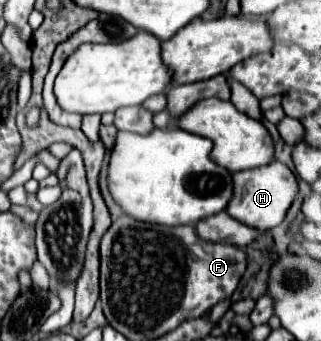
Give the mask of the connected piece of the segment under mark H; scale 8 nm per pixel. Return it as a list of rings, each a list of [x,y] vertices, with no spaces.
[[[278,161],[248,171],[236,171],[232,173],[232,183],[234,183],[234,195],[226,207],[226,213],[232,215],[236,221],[254,227],[258,231],[268,231],[280,225],[298,193],[298,183],[294,173],[284,163]]]

